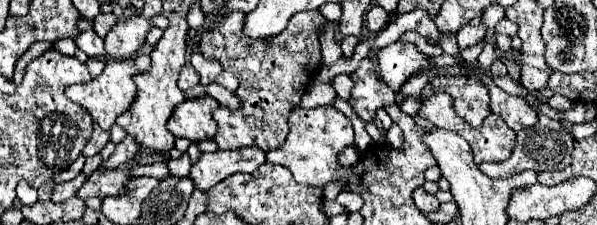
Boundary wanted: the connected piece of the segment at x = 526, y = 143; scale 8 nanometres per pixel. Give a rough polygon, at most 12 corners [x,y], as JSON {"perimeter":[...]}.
{"perimeter":[[539,111],[517,133],[513,155],[483,163],[491,179],[571,163],[571,131]]}

